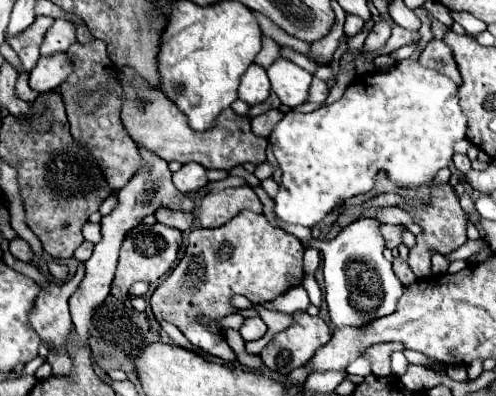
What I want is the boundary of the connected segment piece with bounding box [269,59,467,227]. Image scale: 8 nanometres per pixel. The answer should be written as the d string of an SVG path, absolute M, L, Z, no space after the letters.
M401 61L395 65L393 71L389 73L367 73L365 75L365 85L363 81L355 81L349 85L349 89L345 91L345 95L331 103L331 105L325 105L317 111L311 111L311 113L297 113L297 111L289 111L279 123L277 127L273 129L271 137L269 137L269 143L273 145L273 153L275 153L275 159L283 171L283 183L279 187L279 193L275 197L275 213L281 221L289 223L289 225L303 225L303 227L311 227L315 223L319 223L321 219L325 219L329 215L331 209L337 207L337 201L339 199L349 199L349 197L355 197L355 195L363 195L367 191L373 189L375 185L375 177L377 177L377 171L385 171L389 175L389 179L393 183L399 183L399 185L421 185L421 183L427 183L435 177L435 173L443 167L449 165L451 157L453 157L453 143L459 141L459 139L465 139L465 127L467 127L467 119L463 117L463 111L459 107L459 97L457 97L457 85L453 85L447 77L443 77L441 73L435 73L431 69L423 69L417 61Z

